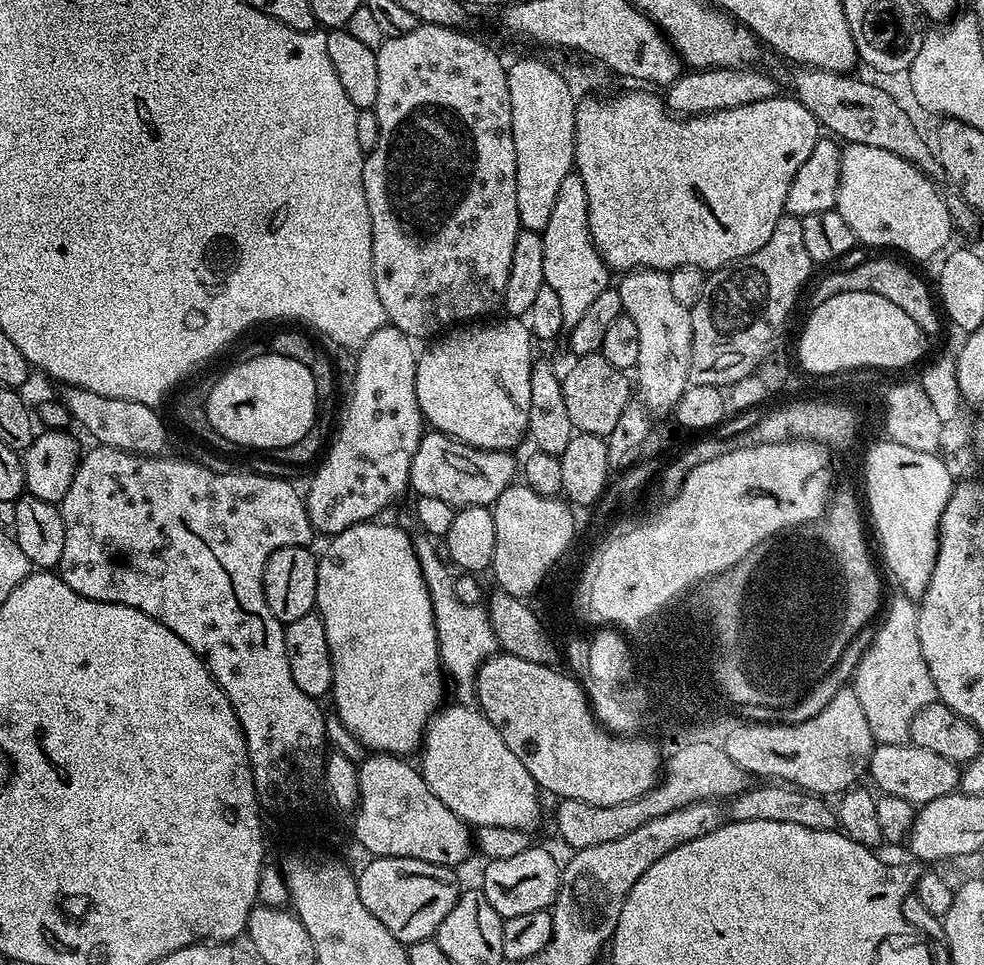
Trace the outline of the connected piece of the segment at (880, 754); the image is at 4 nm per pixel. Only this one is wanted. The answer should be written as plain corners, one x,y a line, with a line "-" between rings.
876,744
872,749
872,757
868,763
867,779
872,779
880,787
879,791
885,796
906,798
914,806
934,802
934,798
942,798
957,791
960,787
961,765
954,763
950,758
942,758
942,754
933,754
931,750
922,750
922,746
907,744

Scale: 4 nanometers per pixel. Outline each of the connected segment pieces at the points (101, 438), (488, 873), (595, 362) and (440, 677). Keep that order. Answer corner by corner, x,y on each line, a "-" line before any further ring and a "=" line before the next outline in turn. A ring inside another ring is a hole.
65,387
63,391
62,403
73,421
80,423
99,447
132,452
136,456
159,456
167,449
164,447
168,444
168,432
153,405
130,402
126,398
106,398
81,388
=
530,846
522,850
522,854
514,854
510,858
498,858
487,861
483,865
484,884
482,890
498,910
504,920
514,918
518,914
534,914
551,909
560,892
560,878
562,875
561,861
556,861
544,848
=
599,352
590,354
589,356
581,356
571,361
572,369
562,376
562,399
566,402
566,410
570,413
570,422
576,432
585,432
586,434
594,434
595,436
603,436
607,438
614,426
617,425
618,418
626,409
630,401
628,395
628,384
630,388
630,380
628,380
621,369
610,366
610,362
606,362
606,358
=
365,522
355,524
342,530
327,541
328,549
318,556
318,594
316,595
315,611
324,620
326,626
326,642
330,646
332,655
332,691
330,701
336,709
334,715
340,719
350,735
361,744
364,750
372,754
387,754
401,758
411,757
411,752
421,747
424,734
428,730
428,723
440,711
444,700
444,684
446,675
441,667
438,634
435,630
434,610
431,608
430,594
427,592
426,582
423,580
422,568
415,556
412,536
404,533
405,529
395,522
380,524
381,522

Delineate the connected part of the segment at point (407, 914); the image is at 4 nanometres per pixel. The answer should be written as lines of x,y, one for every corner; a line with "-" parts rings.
378,856
367,862
356,882
362,906
405,946
433,939
438,926
442,926
442,918
454,910
462,891
461,885
456,885
457,873
409,856

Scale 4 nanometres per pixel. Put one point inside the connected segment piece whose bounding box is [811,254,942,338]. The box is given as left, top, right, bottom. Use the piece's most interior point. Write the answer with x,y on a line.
881,275

